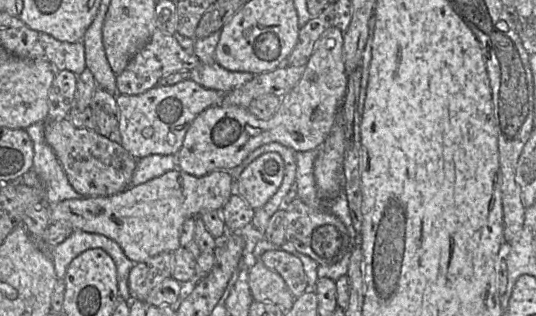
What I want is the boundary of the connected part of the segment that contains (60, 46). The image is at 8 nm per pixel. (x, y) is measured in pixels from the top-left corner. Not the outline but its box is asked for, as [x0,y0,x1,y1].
[39,33,86,76]

